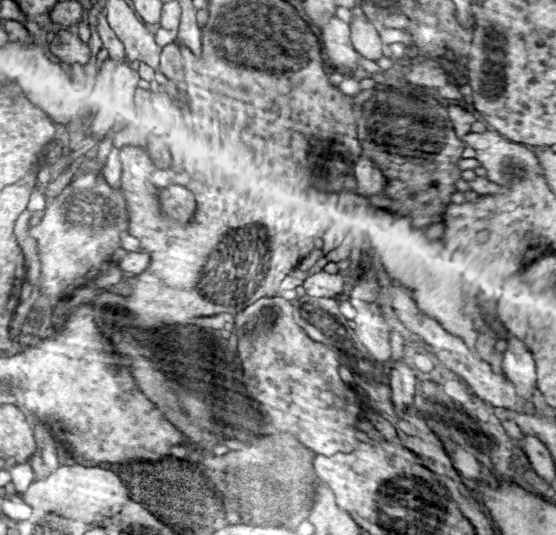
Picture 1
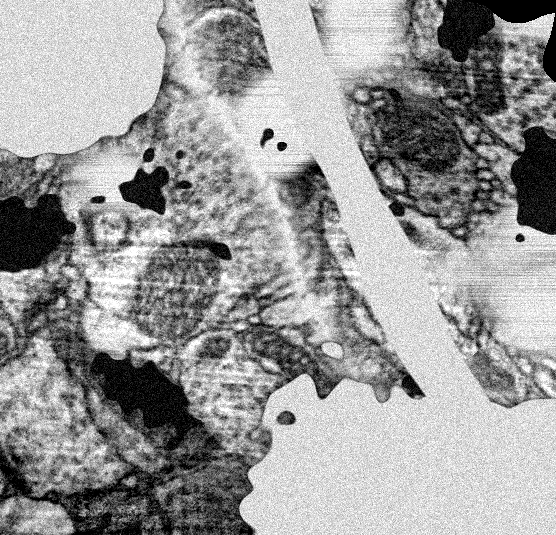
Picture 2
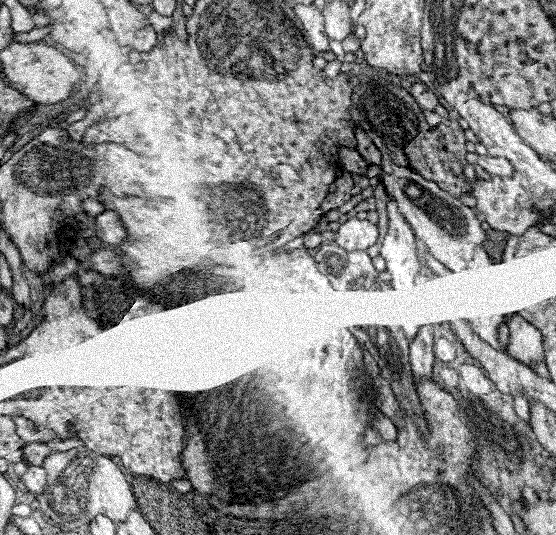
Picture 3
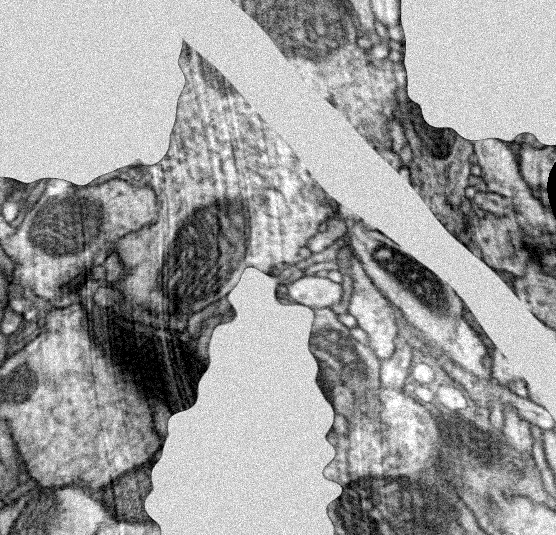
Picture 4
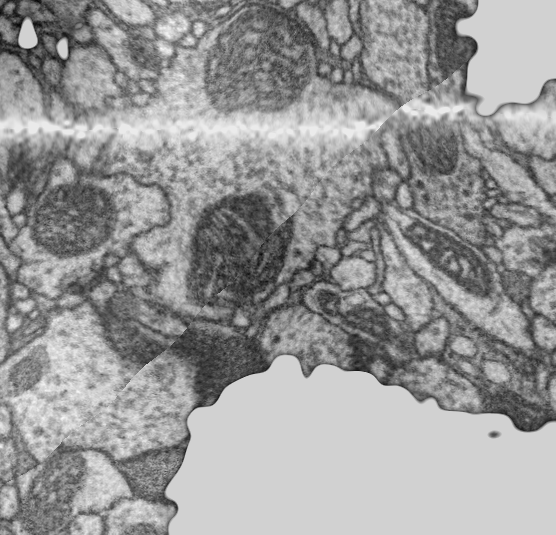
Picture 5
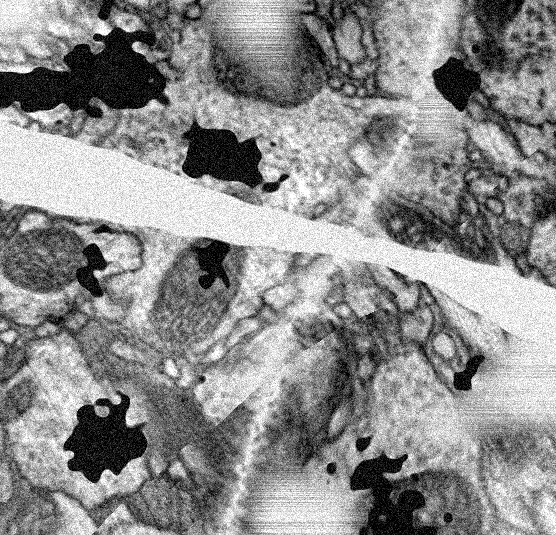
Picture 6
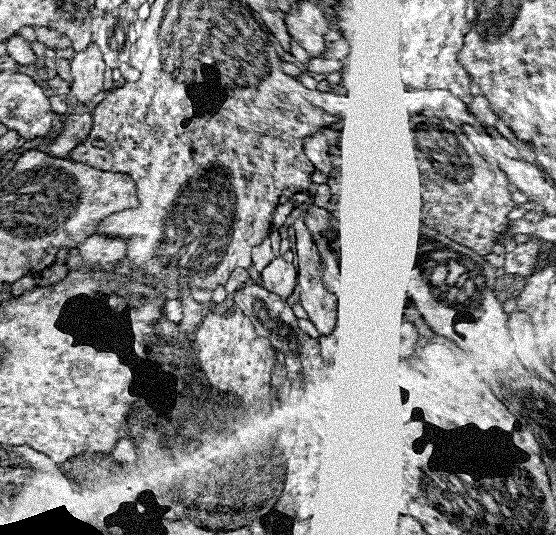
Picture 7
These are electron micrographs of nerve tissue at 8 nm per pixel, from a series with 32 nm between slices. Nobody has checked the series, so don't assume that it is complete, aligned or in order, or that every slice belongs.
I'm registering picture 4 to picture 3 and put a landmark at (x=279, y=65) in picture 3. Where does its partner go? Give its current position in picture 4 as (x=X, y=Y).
(x=322, y=40)

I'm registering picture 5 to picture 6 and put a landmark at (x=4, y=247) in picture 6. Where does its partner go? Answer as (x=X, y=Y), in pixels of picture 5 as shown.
(x=34, y=207)

